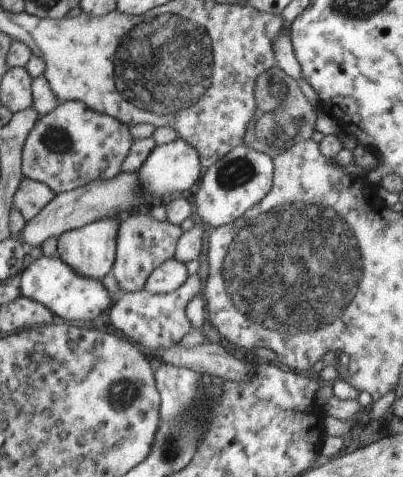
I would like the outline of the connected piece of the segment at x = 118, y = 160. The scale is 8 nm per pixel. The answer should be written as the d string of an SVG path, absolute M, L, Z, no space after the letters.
M60 103L54 111L40 116L26 137L21 154L21 171L24 177L44 183L56 194L62 194L97 180L112 180L121 173L133 139L129 127L111 116L90 110L84 103Z

